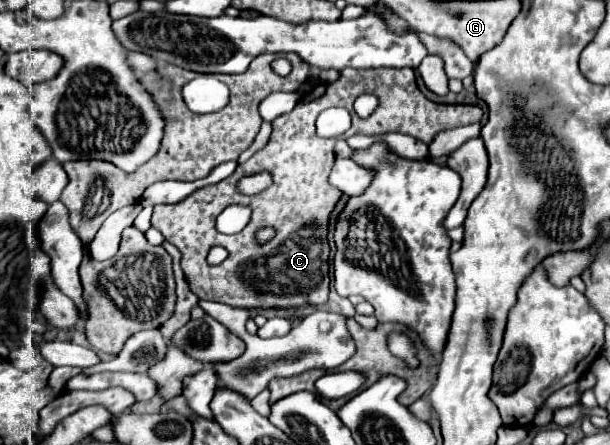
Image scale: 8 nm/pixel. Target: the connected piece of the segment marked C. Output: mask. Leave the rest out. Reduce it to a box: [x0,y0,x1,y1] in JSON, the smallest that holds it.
[151,69,483,309]

